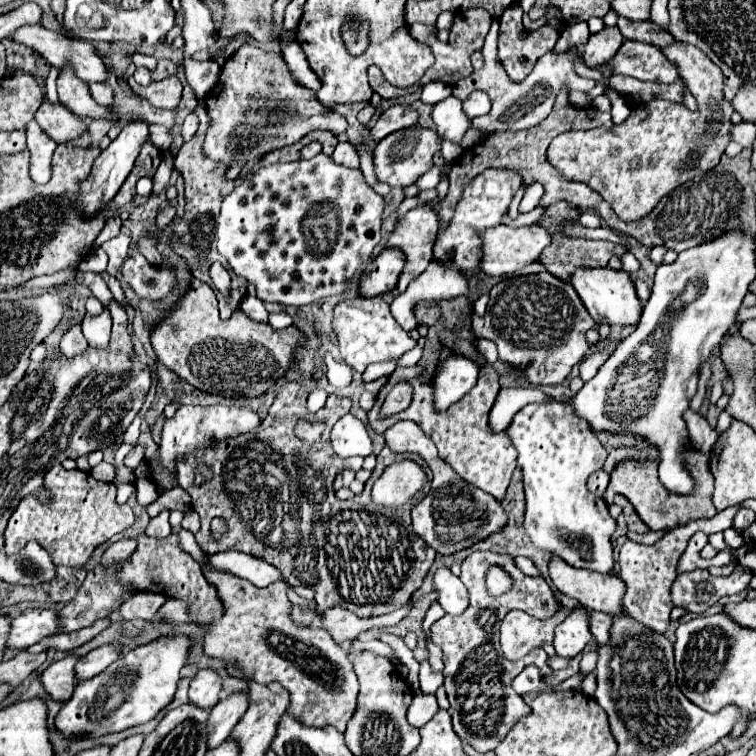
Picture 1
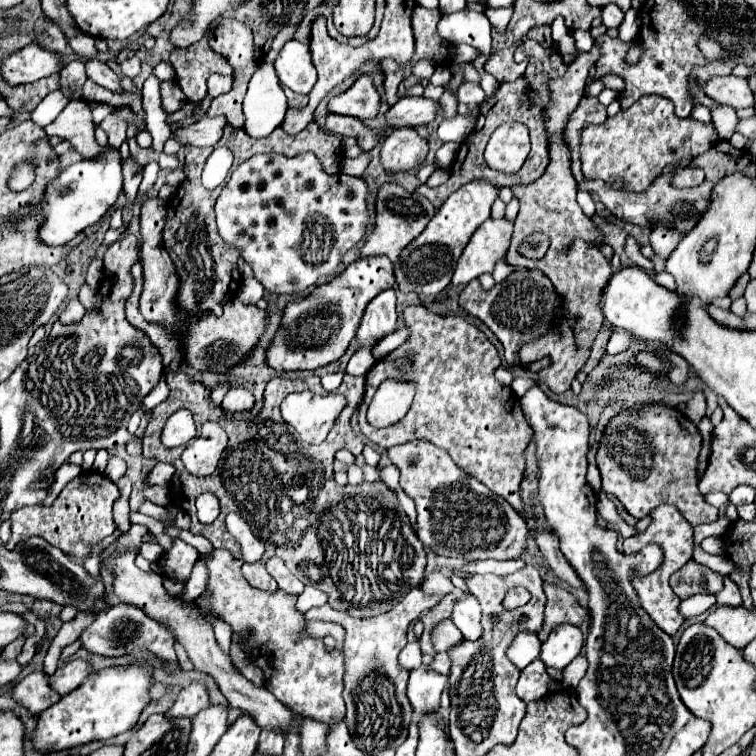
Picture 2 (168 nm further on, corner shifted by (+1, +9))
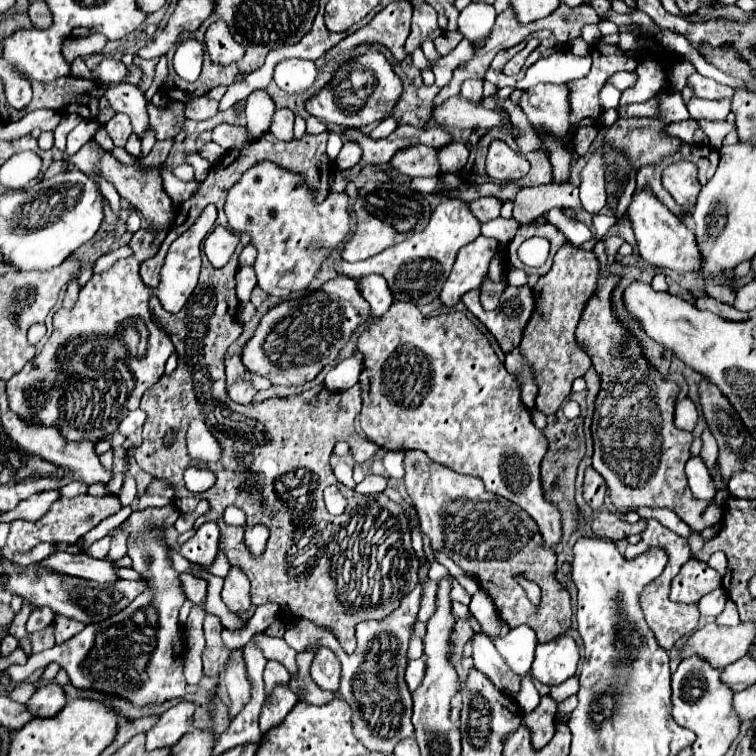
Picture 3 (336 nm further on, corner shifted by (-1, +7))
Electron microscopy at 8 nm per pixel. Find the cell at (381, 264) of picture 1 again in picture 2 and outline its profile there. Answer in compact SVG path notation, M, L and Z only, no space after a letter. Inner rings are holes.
M387 256L359 258L357 262L349 264L341 276L317 286L301 302L291 300L285 306L281 328L267 352L267 362L277 370L315 370L339 360L355 336L365 304L393 284L393 264Z

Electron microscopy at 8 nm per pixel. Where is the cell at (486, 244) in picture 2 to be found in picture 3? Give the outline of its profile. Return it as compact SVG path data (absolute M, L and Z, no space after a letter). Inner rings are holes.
M479 236L457 252L453 270L439 294L439 300L445 308L453 308L465 292L481 286L487 274L487 266L497 252L497 246L497 240Z

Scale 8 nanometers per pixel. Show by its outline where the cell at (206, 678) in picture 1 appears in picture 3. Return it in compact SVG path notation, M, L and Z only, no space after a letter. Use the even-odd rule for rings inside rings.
M179 702L177 706L163 712L159 722L147 732L145 748L157 750L157 748L173 746L183 734L187 734L191 730L193 710L195 710L195 706L191 702Z

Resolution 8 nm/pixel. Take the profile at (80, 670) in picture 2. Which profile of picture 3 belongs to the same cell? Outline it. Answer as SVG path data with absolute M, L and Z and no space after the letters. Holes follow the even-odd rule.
M59 684L39 686L25 706L33 718L53 718L65 706L65 692Z

